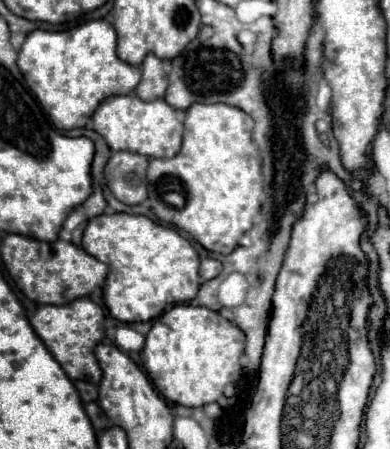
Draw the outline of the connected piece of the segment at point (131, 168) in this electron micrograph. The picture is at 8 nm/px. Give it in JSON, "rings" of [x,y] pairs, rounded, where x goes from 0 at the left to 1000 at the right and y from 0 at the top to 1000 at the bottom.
{"rings":[[[292,339],[267,370],[267,396],[282,428],[318,454],[374,445],[379,352],[349,339]]]}

